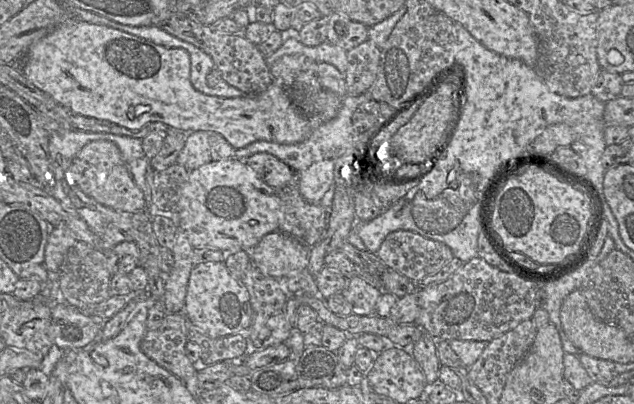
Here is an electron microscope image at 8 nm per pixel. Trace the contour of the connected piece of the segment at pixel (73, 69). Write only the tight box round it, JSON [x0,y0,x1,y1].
[21,19,313,149]

